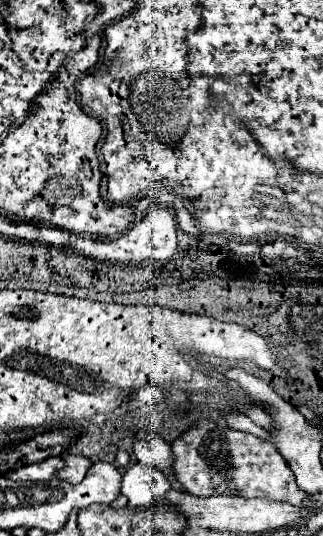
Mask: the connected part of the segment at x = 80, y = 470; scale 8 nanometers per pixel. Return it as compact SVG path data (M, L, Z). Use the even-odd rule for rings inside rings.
M65 454L63 460L65 460L65 468L61 468L61 472L57 472L55 478L71 484L79 484L85 478L85 472L89 470L89 466L93 464L89 458L75 456L75 454Z

